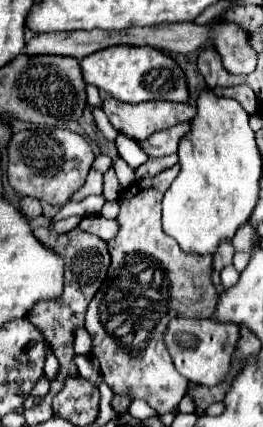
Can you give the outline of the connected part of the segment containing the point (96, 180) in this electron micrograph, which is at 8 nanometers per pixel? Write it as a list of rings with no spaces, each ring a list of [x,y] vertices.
[[[91,170],[89,176],[87,176],[87,182],[81,190],[77,190],[73,194],[73,198],[69,198],[69,202],[79,202],[91,194],[103,194],[103,174],[97,172],[97,170]]]

